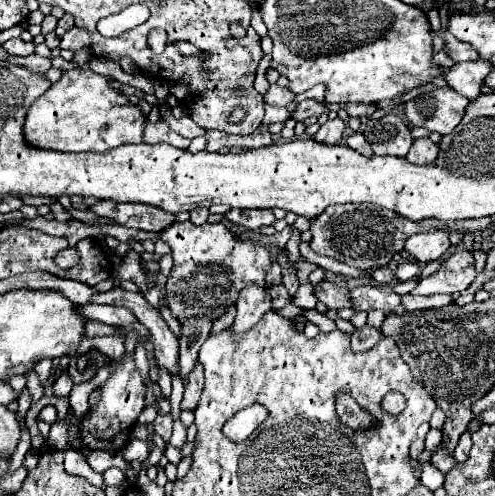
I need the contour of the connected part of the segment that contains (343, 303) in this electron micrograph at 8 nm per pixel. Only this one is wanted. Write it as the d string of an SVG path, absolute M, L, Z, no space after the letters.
M321 280L321 288L313 292L317 296L319 302L323 302L327 308L333 310L341 310L341 308L349 308L349 292L343 286L337 286L329 280Z

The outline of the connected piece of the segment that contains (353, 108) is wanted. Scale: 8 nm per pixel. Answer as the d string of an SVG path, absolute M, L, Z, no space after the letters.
M345 103L343 109L347 111L351 117L368 117L377 110L376 104L363 103Z

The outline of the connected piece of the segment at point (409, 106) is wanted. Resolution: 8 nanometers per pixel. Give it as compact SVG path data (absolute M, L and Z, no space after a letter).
M449 86L431 88L405 102L405 116L411 126L423 126L445 136L461 122L467 104L469 100Z

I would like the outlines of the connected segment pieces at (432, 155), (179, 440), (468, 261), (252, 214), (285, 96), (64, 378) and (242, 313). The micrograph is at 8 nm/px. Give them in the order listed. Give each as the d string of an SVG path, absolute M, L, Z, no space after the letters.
M417 138L407 154L407 160L411 160L413 164L431 164L437 158L437 144L433 144L429 138Z
M175 420L175 426L173 426L173 436L171 436L171 446L175 448L183 448L187 442L187 428L183 426L181 420Z
M457 250L431 276L421 278L411 294L459 294L471 286L475 276L473 254Z
M231 210L225 214L227 220L235 222L235 224L241 224L249 230L259 230L261 226L269 226L275 222L275 216L271 210Z
M271 84L269 92L265 94L265 102L273 104L273 106L287 106L293 100L295 100L295 94L291 90L287 90L287 88L277 86L277 84Z
M65 370L65 372L57 378L57 382L53 384L53 394L55 394L57 398L67 398L69 392L71 392L71 388L73 388L73 380L71 380L69 370Z
M265 284L245 286L237 298L237 316L233 322L233 332L237 334L247 332L269 310L271 310L271 296L267 286Z

